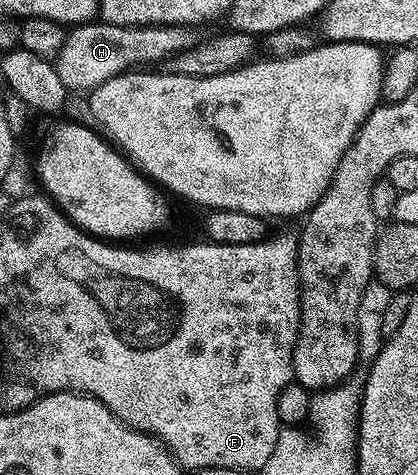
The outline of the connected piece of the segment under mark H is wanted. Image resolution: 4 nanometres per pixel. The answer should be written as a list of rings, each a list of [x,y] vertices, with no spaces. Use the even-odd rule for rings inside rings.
[[[106,23],[76,25],[70,30],[53,64],[61,83],[69,91],[90,91],[119,73],[136,67],[155,67],[175,53],[198,45],[201,34],[189,25],[109,25]]]

